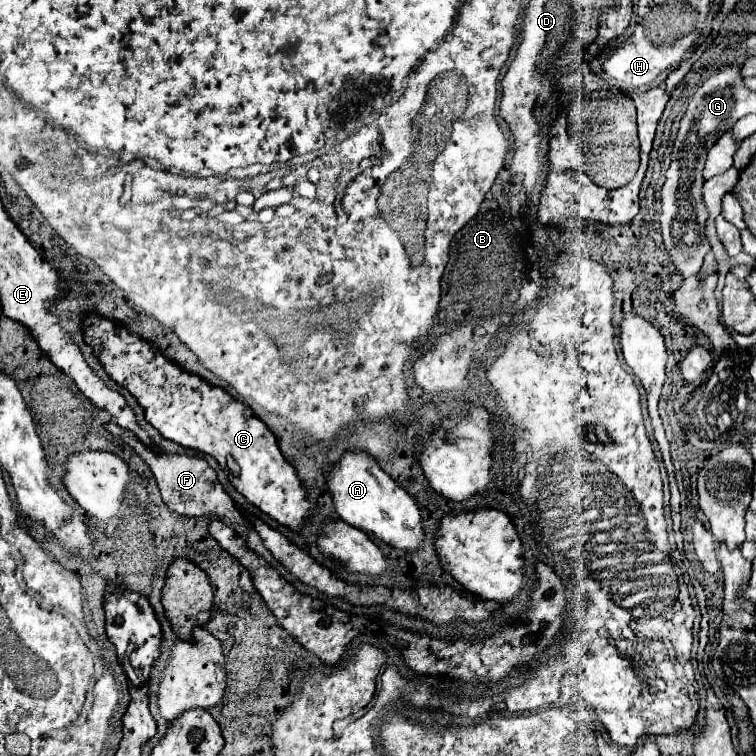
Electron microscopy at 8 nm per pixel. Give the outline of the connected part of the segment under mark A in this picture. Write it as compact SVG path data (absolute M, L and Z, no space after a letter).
M345 453L343 459L329 471L327 481L335 509L345 523L365 533L373 533L379 541L391 545L393 549L407 553L421 549L425 531L419 507L415 505L413 497L401 489L385 471L381 471L367 453Z

